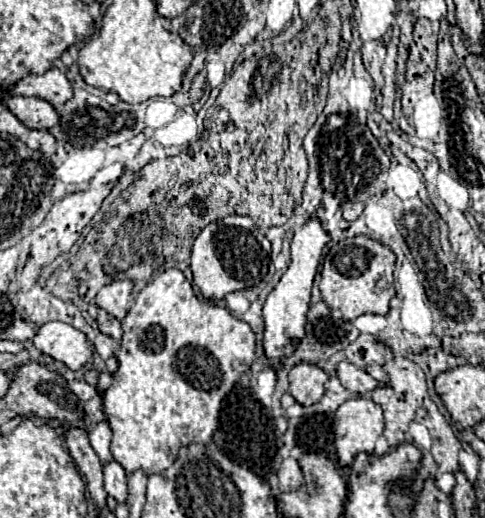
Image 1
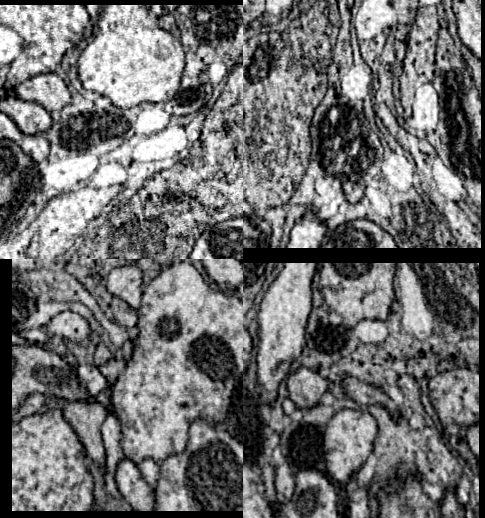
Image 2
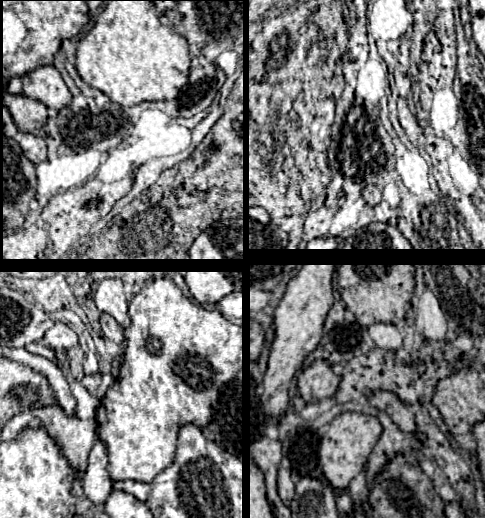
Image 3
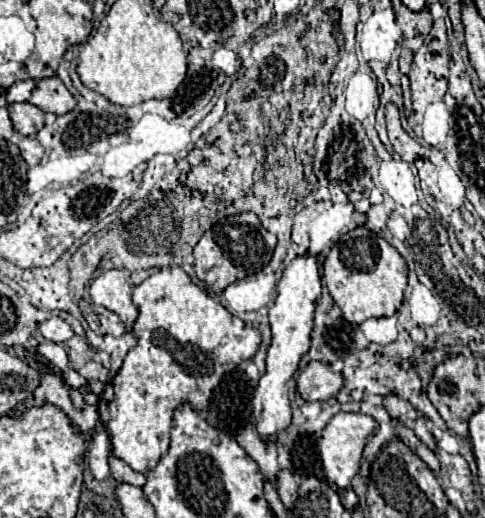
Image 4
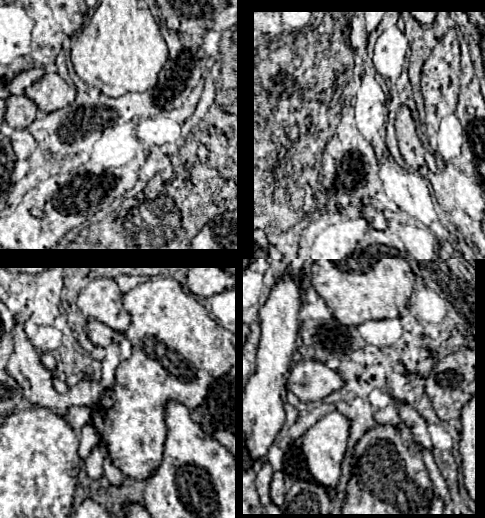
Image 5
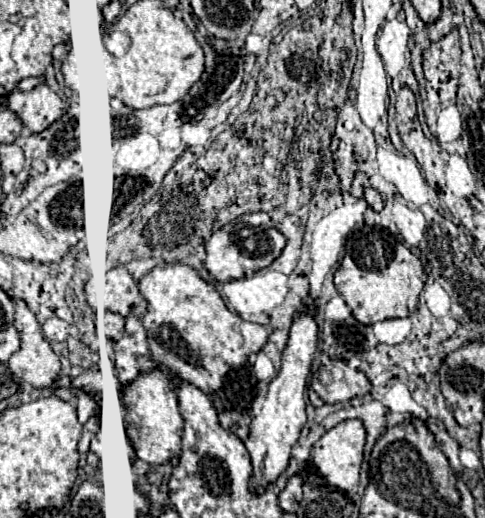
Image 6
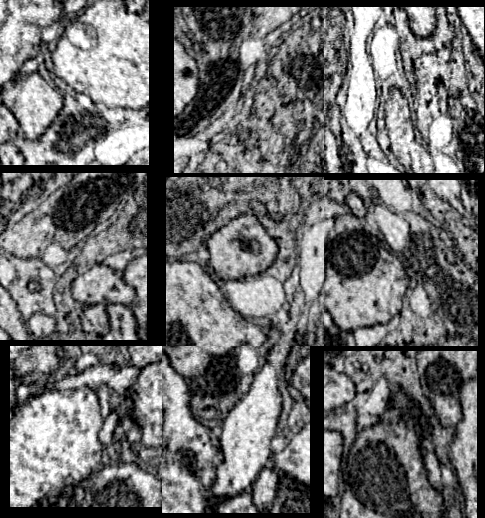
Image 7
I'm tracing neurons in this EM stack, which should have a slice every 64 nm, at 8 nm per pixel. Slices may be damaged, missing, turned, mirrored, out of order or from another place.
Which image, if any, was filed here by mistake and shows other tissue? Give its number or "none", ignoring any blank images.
none

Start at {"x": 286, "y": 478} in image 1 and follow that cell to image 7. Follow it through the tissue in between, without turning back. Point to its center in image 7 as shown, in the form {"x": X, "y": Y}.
{"x": 265, "y": 488}

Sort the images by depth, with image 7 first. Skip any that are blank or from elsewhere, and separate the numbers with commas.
7, 6, 5, 4, 3, 2, 1

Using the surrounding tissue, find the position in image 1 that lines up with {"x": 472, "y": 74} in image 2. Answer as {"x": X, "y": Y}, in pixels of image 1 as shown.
{"x": 477, "y": 88}

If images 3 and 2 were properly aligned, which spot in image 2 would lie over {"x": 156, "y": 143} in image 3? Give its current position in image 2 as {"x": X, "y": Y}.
{"x": 155, "y": 147}

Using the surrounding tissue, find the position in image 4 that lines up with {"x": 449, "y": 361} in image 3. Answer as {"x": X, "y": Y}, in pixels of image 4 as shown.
{"x": 445, "y": 351}

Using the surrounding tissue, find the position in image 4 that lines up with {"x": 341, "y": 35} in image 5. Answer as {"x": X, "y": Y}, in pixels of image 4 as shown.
{"x": 330, "y": 20}

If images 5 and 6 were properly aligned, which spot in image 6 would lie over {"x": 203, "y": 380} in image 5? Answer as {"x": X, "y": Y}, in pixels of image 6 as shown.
{"x": 220, "y": 370}

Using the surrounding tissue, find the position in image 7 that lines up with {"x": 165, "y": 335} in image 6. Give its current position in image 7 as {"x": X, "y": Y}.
{"x": 174, "y": 332}

